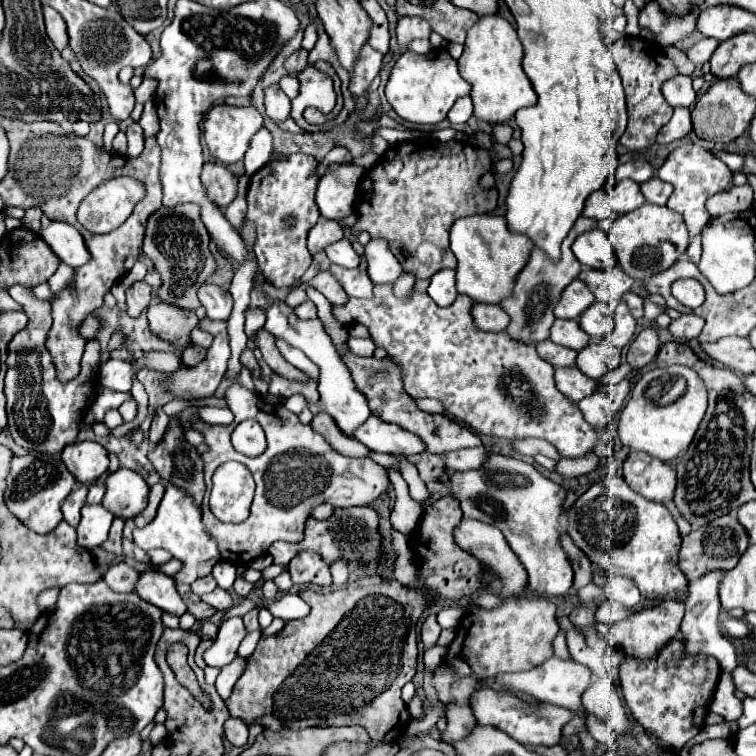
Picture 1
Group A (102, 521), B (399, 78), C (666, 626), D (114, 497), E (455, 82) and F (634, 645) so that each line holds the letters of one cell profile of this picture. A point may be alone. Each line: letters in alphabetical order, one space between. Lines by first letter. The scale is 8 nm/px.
A
B E
C F
D

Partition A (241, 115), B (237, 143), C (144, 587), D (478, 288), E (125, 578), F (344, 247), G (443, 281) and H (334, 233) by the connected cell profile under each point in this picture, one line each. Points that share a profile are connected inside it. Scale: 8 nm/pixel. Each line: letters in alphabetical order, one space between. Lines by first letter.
A B
C
D
E
F
G
H

